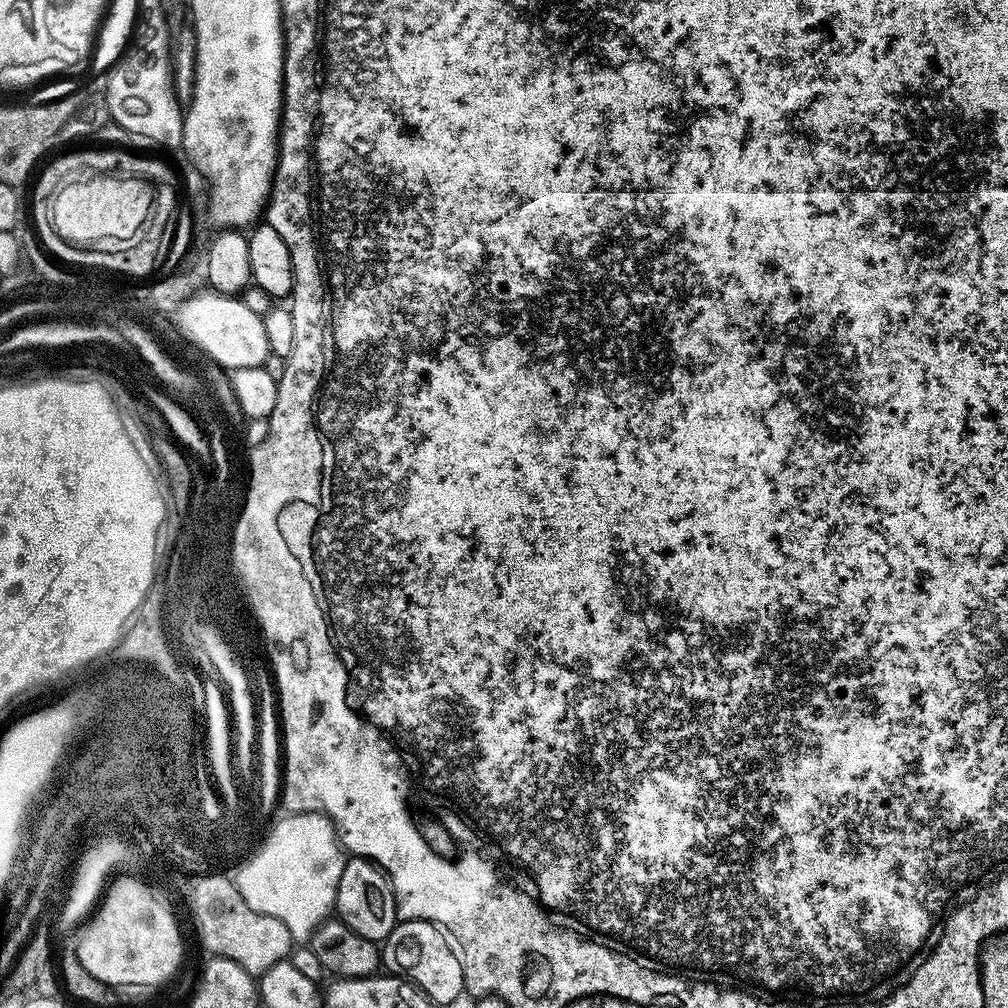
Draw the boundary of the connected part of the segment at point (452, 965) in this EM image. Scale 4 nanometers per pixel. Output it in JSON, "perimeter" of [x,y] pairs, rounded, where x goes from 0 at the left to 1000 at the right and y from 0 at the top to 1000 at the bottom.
{"perimeter":[[[399,913],[390,921],[379,937],[379,952],[390,956],[394,965],[400,966],[416,980],[430,997],[448,996],[456,987],[461,987],[460,963],[456,946],[439,921],[425,913]]]}

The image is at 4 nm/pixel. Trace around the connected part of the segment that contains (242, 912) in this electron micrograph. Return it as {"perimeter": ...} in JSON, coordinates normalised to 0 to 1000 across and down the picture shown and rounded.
{"perimeter":[[[202,867],[190,881],[190,913],[193,928],[207,940],[210,948],[222,948],[225,952],[236,954],[249,966],[261,966],[266,960],[272,959],[278,953],[285,953],[292,940],[288,923],[276,915],[276,911],[268,911],[264,907],[256,907],[256,903],[248,903],[229,872],[222,867]]]}

